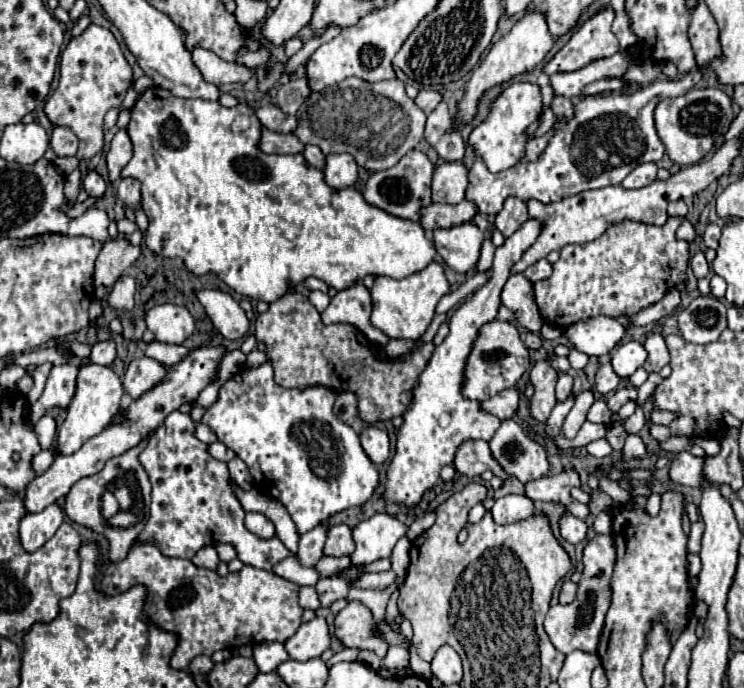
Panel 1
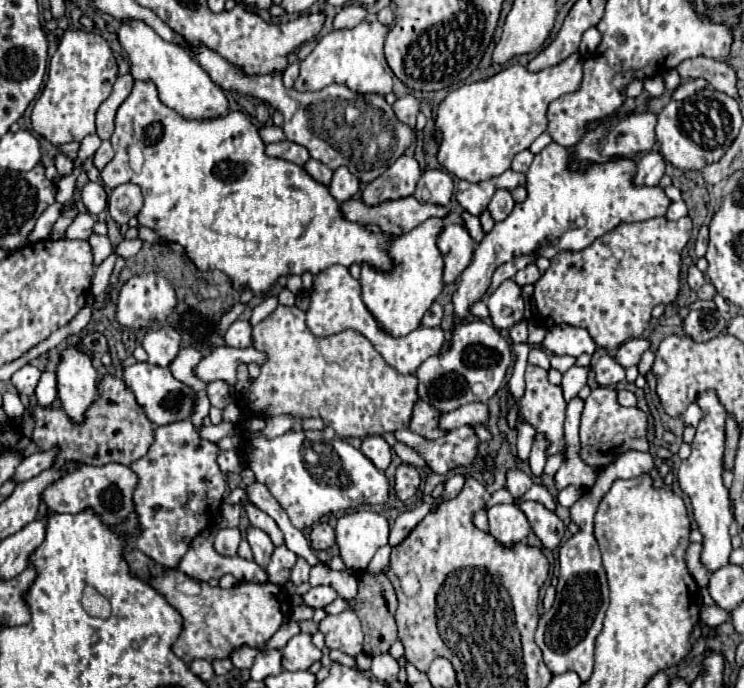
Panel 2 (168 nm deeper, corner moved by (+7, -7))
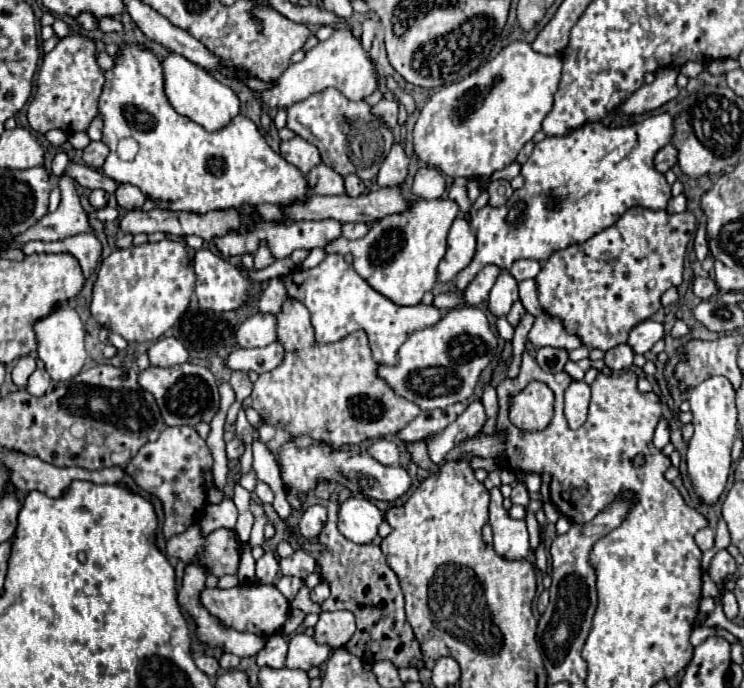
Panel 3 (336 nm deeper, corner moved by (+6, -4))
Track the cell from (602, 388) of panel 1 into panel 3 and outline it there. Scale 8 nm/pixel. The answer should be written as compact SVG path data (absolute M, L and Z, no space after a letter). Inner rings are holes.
M617 345L605 353L603 361L611 371L623 371L633 365L633 351L627 345Z

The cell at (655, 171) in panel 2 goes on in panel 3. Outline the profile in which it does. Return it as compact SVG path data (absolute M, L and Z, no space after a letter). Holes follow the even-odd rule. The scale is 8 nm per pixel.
M667 143L657 155L655 155L655 169L659 171L659 173L665 173L665 171L669 171L673 165L675 165L675 161L677 161L677 151L675 151L675 147L671 145L671 143Z

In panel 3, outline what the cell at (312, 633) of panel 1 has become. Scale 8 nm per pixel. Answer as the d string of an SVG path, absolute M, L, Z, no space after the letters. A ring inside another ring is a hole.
M295 633L289 639L289 653L287 653L287 667L289 669L303 669L309 671L311 667L319 667L327 661L331 653L329 645L317 643L313 637L305 633Z

